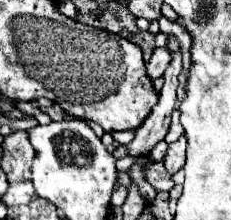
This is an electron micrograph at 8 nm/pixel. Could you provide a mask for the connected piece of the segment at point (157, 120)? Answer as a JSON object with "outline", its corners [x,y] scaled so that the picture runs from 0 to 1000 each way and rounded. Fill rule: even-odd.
{"outline":[[[719,159],[719,168],[727,168],[719,214],[736,223],[745,277],[719,332],[701,341],[710,395],[684,423],[684,468],[658,486],[623,559],[589,586],[580,641],[554,659],[554,695],[580,714],[658,686],[658,668],[719,623],[736,577],[736,523],[762,486],[762,395],[771,395],[771,341],[788,332],[788,241],[779,241],[771,177],[745,159]]]}

